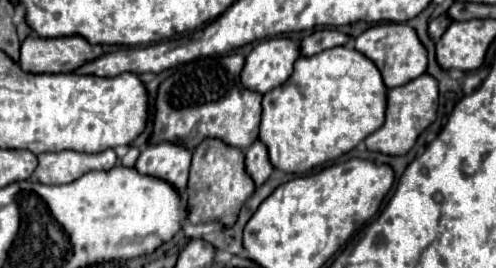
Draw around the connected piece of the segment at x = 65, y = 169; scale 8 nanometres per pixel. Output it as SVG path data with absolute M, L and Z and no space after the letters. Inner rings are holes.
M113 149L101 153L41 153L37 159L39 165L33 171L31 179L39 183L71 183L93 169L111 169L117 163L117 155Z

